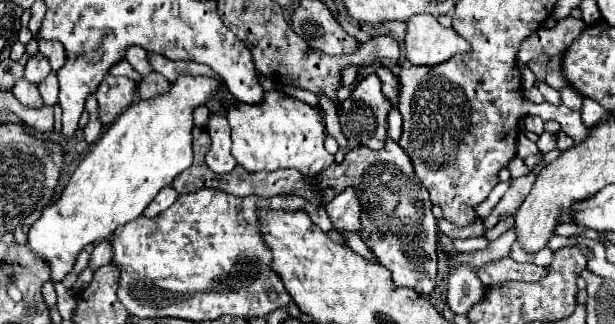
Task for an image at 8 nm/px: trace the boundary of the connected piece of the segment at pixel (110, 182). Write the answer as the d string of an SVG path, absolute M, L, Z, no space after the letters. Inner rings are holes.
M183 75L171 83L169 91L161 97L141 99L133 103L125 113L121 113L111 127L101 135L101 139L91 147L89 155L81 161L75 173L69 179L69 185L63 189L59 201L43 209L43 215L31 225L27 237L29 247L39 253L51 269L51 281L61 281L71 273L79 251L87 243L97 243L107 239L119 225L133 221L143 213L143 209L155 199L161 187L169 185L179 173L183 173L193 163L193 111L199 105L207 105L221 89L221 81L207 75Z

